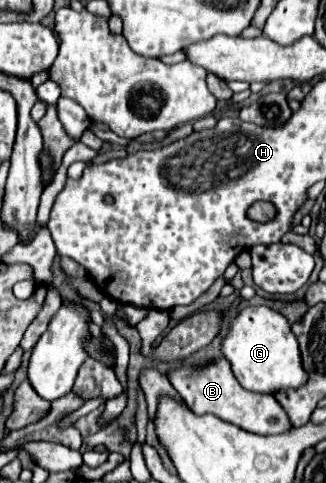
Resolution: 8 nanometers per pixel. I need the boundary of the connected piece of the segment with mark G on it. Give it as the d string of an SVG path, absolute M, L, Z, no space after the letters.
M250 305L240 309L222 339L222 355L230 361L238 383L248 391L276 393L282 389L296 389L308 381L308 375L300 363L298 341L288 319L266 305Z

